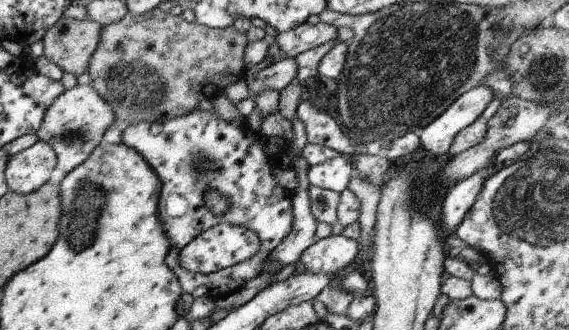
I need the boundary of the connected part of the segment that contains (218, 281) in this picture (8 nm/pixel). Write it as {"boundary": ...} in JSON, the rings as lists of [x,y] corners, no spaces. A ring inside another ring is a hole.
{"boundary":[[[199,109],[191,113],[169,119],[168,121],[148,123],[145,121],[128,125],[122,131],[122,143],[133,149],[143,157],[143,160],[152,168],[160,182],[160,193],[156,204],[157,218],[162,226],[163,232],[168,237],[169,251],[164,258],[164,263],[174,274],[182,291],[191,294],[192,298],[206,296],[212,301],[221,299],[237,290],[246,280],[253,278],[262,267],[262,262],[268,258],[268,254],[281,242],[281,239],[289,232],[292,221],[290,196],[291,192],[281,187],[271,176],[270,166],[273,165],[278,156],[267,157],[263,145],[266,143],[266,136],[254,132],[241,118],[235,123],[226,123],[224,120],[211,116],[213,112],[204,112]],[[216,190],[227,200],[229,208],[222,215],[214,215],[204,205],[202,192]],[[219,223],[227,223],[254,232],[258,236],[259,246],[257,252],[247,260],[242,260],[236,265],[221,268],[209,274],[200,272],[189,272],[179,266],[177,255],[179,250],[190,240],[197,237],[201,232],[206,231]]]}

